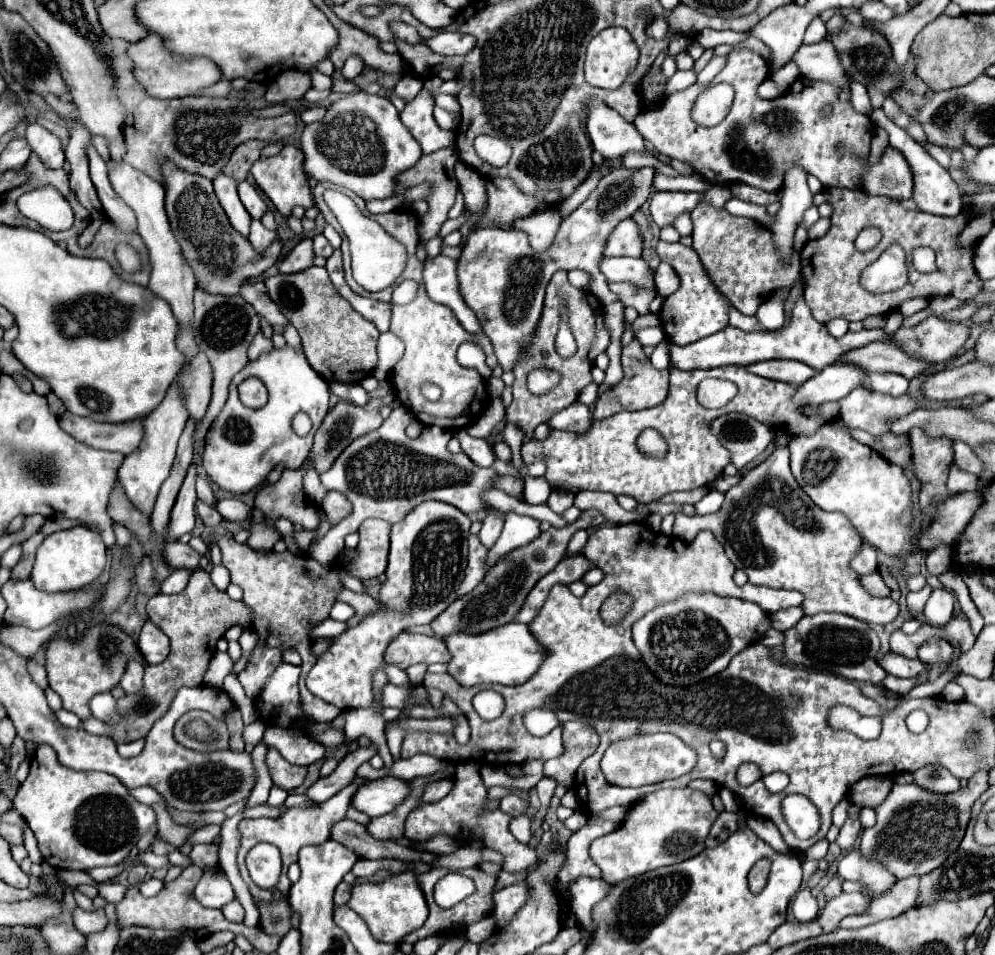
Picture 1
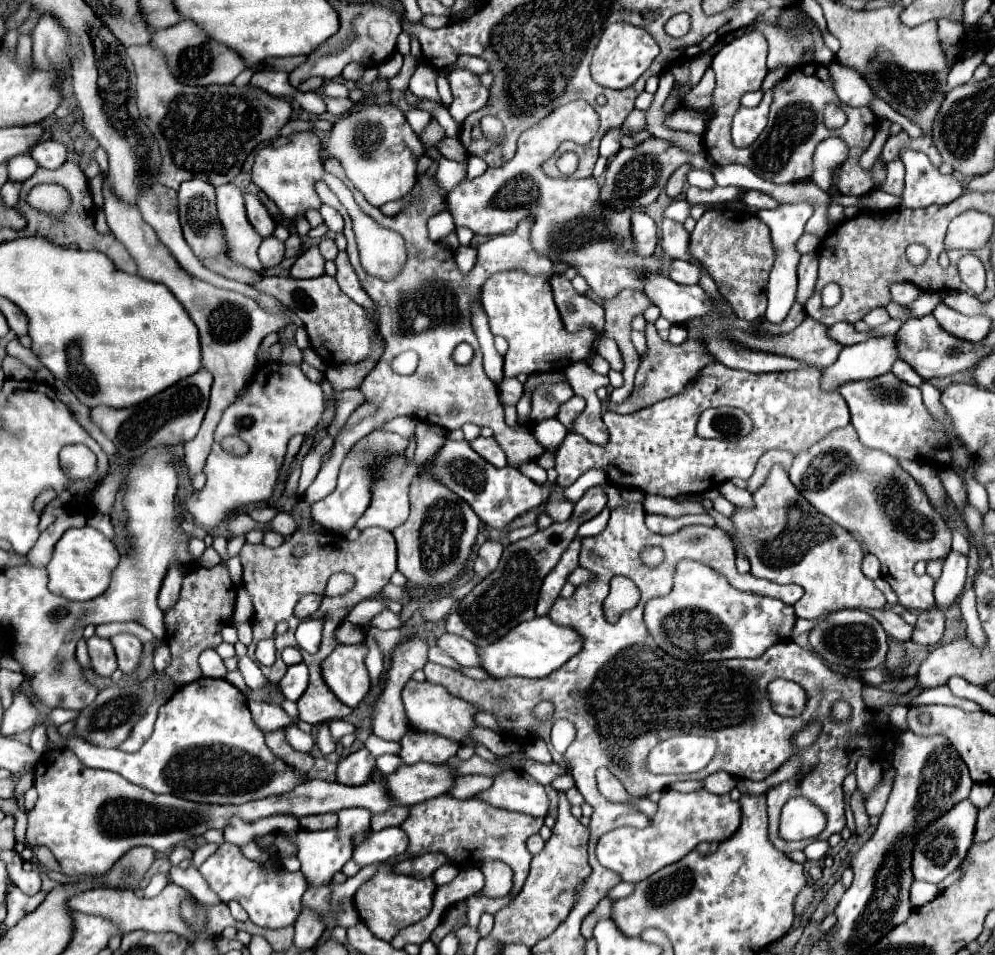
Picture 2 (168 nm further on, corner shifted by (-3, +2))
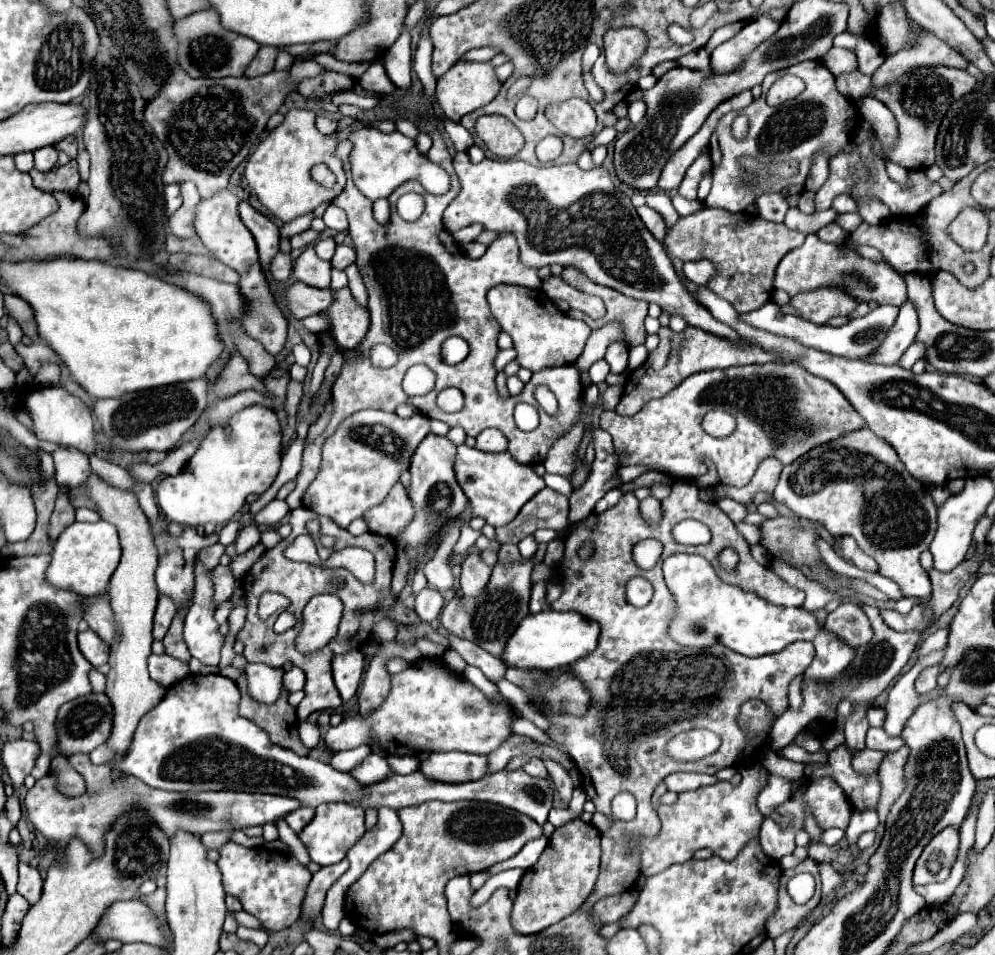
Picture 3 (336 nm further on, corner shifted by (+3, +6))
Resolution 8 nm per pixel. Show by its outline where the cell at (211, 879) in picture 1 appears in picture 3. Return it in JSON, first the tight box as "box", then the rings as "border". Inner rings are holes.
{"box":[216,840,312,932],"border":[[[232,840],[220,846],[218,854],[220,858],[216,860],[216,866],[222,874],[224,892],[236,896],[242,902],[244,910],[256,916],[266,930],[278,932],[298,920],[302,898],[312,878],[306,866],[302,866],[296,858],[288,854],[280,854],[266,848],[244,848]]]}

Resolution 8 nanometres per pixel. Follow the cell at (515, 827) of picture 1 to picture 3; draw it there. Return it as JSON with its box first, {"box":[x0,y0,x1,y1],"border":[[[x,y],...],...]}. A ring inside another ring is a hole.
{"box":[488,836,548,876],"border":[[[540,836],[540,838],[532,840],[532,842],[528,842],[528,844],[520,850],[520,854],[516,854],[514,858],[490,867],[488,869],[489,876],[510,868],[522,868],[522,870],[530,868],[532,864],[536,864],[536,862],[538,862],[538,856],[540,856],[540,854],[542,854],[542,850],[546,848],[546,844],[548,844],[548,838],[544,838],[544,836]]]}

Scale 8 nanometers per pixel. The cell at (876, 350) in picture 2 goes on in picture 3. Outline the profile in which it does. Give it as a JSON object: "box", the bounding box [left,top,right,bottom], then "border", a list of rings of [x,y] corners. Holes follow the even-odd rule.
{"box":[866,302,918,364],"border":[[[904,302],[900,306],[900,314],[892,330],[888,330],[884,342],[876,350],[872,350],[872,354],[868,354],[866,360],[872,364],[896,364],[904,350],[914,342],[916,332],[918,332],[916,310],[910,302]]]}

